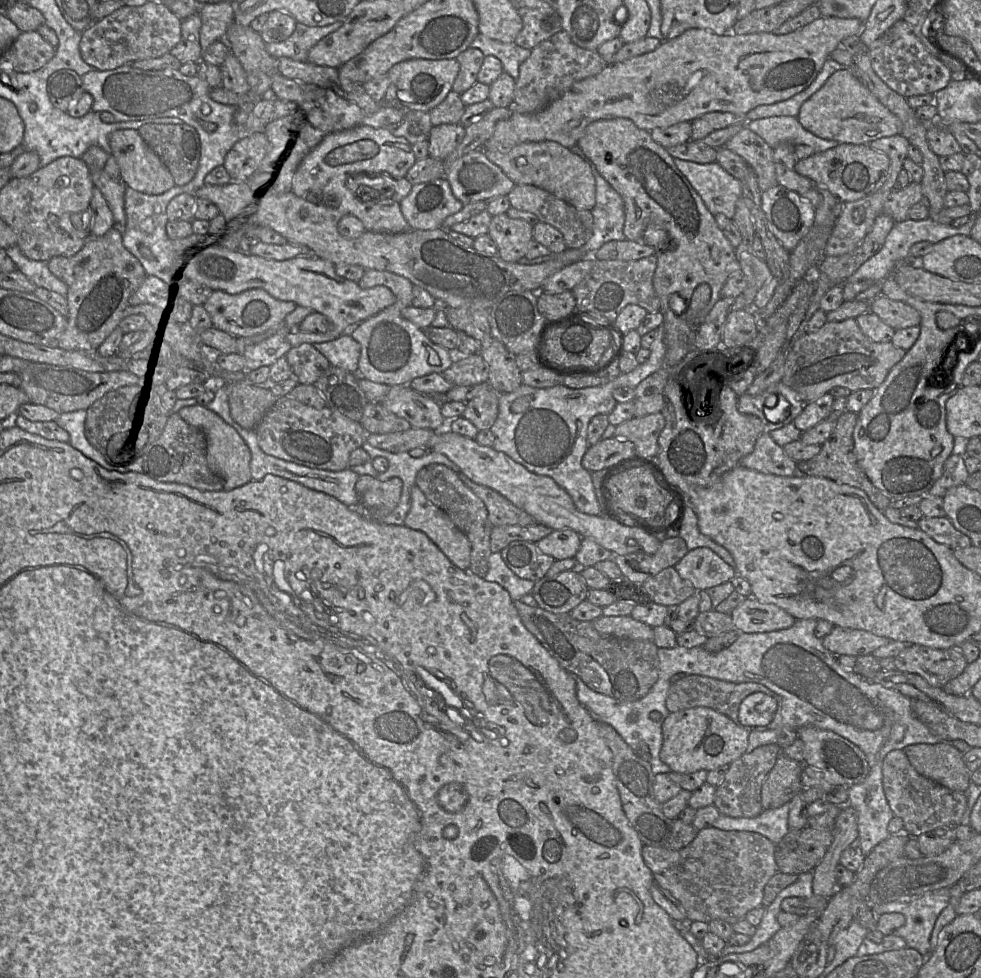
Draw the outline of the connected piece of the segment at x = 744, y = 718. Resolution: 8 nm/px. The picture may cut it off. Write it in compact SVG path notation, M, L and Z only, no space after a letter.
M754 692L748 695L740 704L739 721L744 726L766 726L772 722L779 707L772 696Z

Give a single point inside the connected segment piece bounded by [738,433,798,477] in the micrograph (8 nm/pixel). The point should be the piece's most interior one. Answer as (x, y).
(768, 457)

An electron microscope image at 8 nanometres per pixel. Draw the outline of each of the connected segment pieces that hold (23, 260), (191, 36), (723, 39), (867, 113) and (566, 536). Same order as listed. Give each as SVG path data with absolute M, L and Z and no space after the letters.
M18 246L5 249L8 257L36 287L57 292L66 297L68 287L65 282L56 277L48 268L46 261L33 260L25 256Z
M199 13L181 20L181 39L170 51L181 64L201 61L200 29L202 20Z
M820 17L785 35L754 33L717 35L706 29L688 29L676 38L664 40L654 50L622 62L606 65L600 73L576 82L561 97L540 111L523 114L512 110L509 118L499 121L483 150L505 150L526 142L555 141L572 149L586 127L598 120L626 118L638 128L651 131L680 122L691 122L709 112L746 115L760 105L791 98L806 89L816 78L830 54L849 37L859 36L863 23L856 18Z
M848 69L834 72L818 91L803 102L796 118L812 134L839 144L869 144L902 132L901 121Z
M571 529L553 530L548 536L535 543L538 549L555 560L575 558L582 537Z

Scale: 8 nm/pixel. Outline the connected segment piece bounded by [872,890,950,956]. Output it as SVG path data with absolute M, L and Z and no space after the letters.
M936 890L915 898L880 904L872 911L876 917L886 913L902 914L905 923L892 934L903 938L908 948L928 956L932 951L930 938L935 921L949 902L949 890Z

